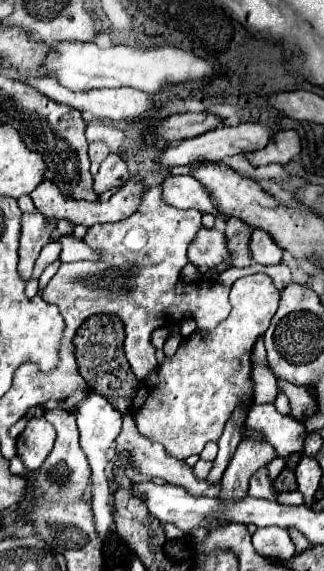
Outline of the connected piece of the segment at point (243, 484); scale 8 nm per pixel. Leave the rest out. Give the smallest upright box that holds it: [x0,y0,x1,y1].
[217,439,277,501]

